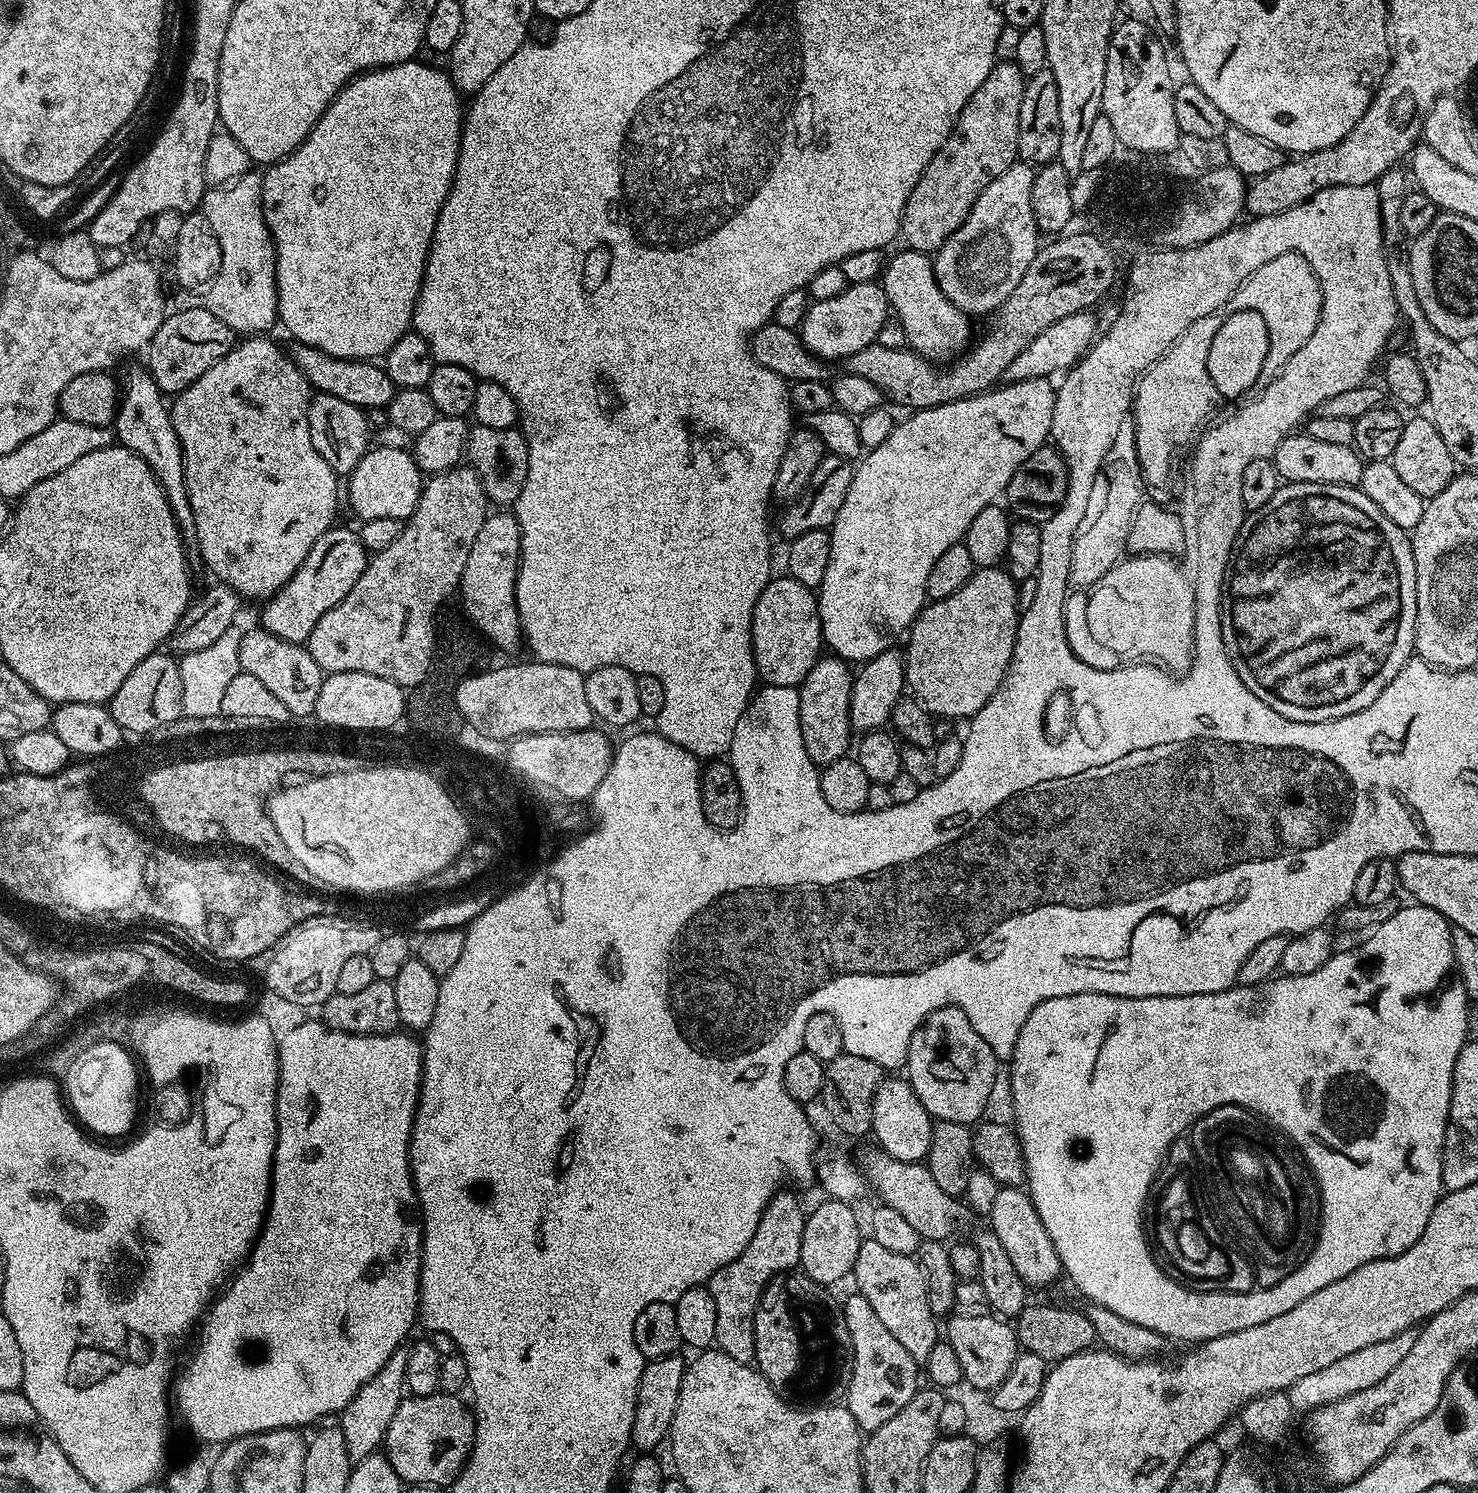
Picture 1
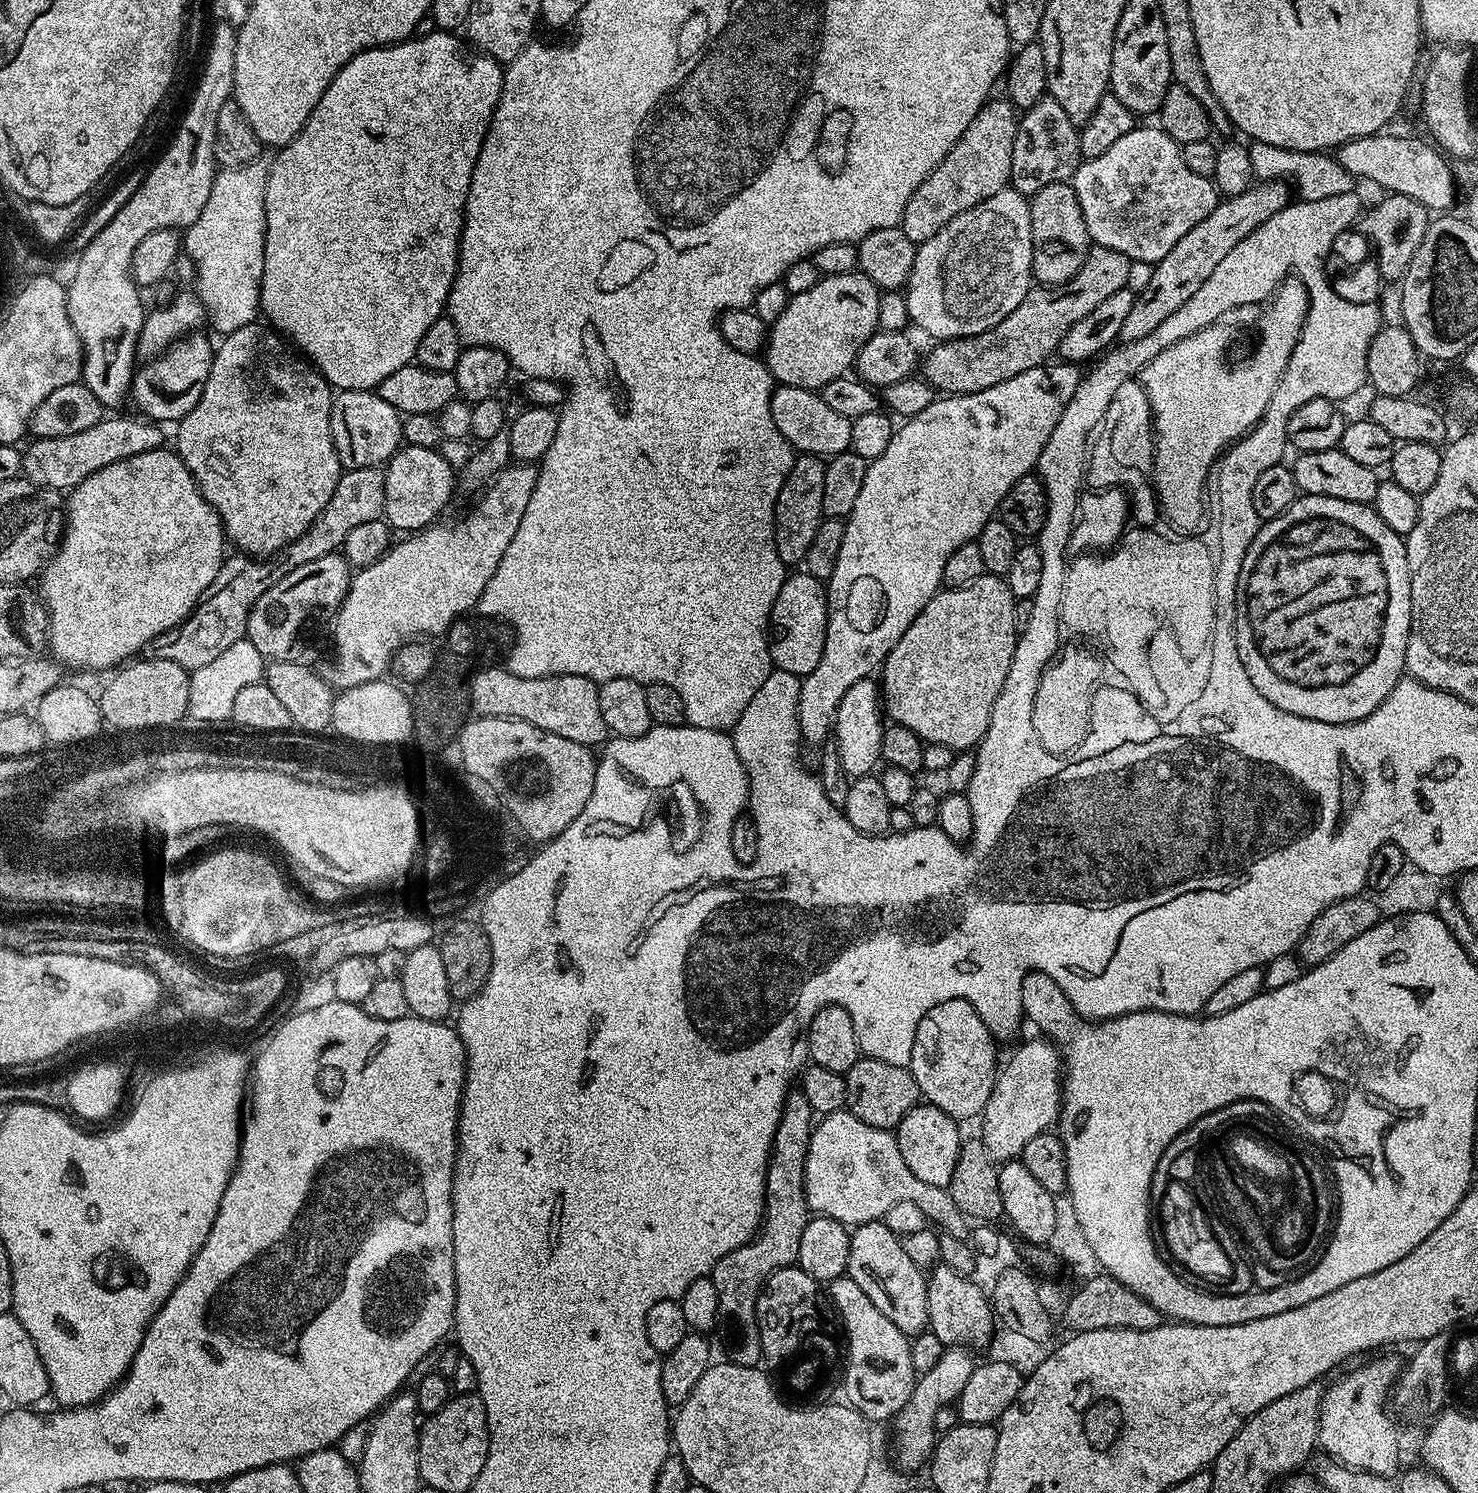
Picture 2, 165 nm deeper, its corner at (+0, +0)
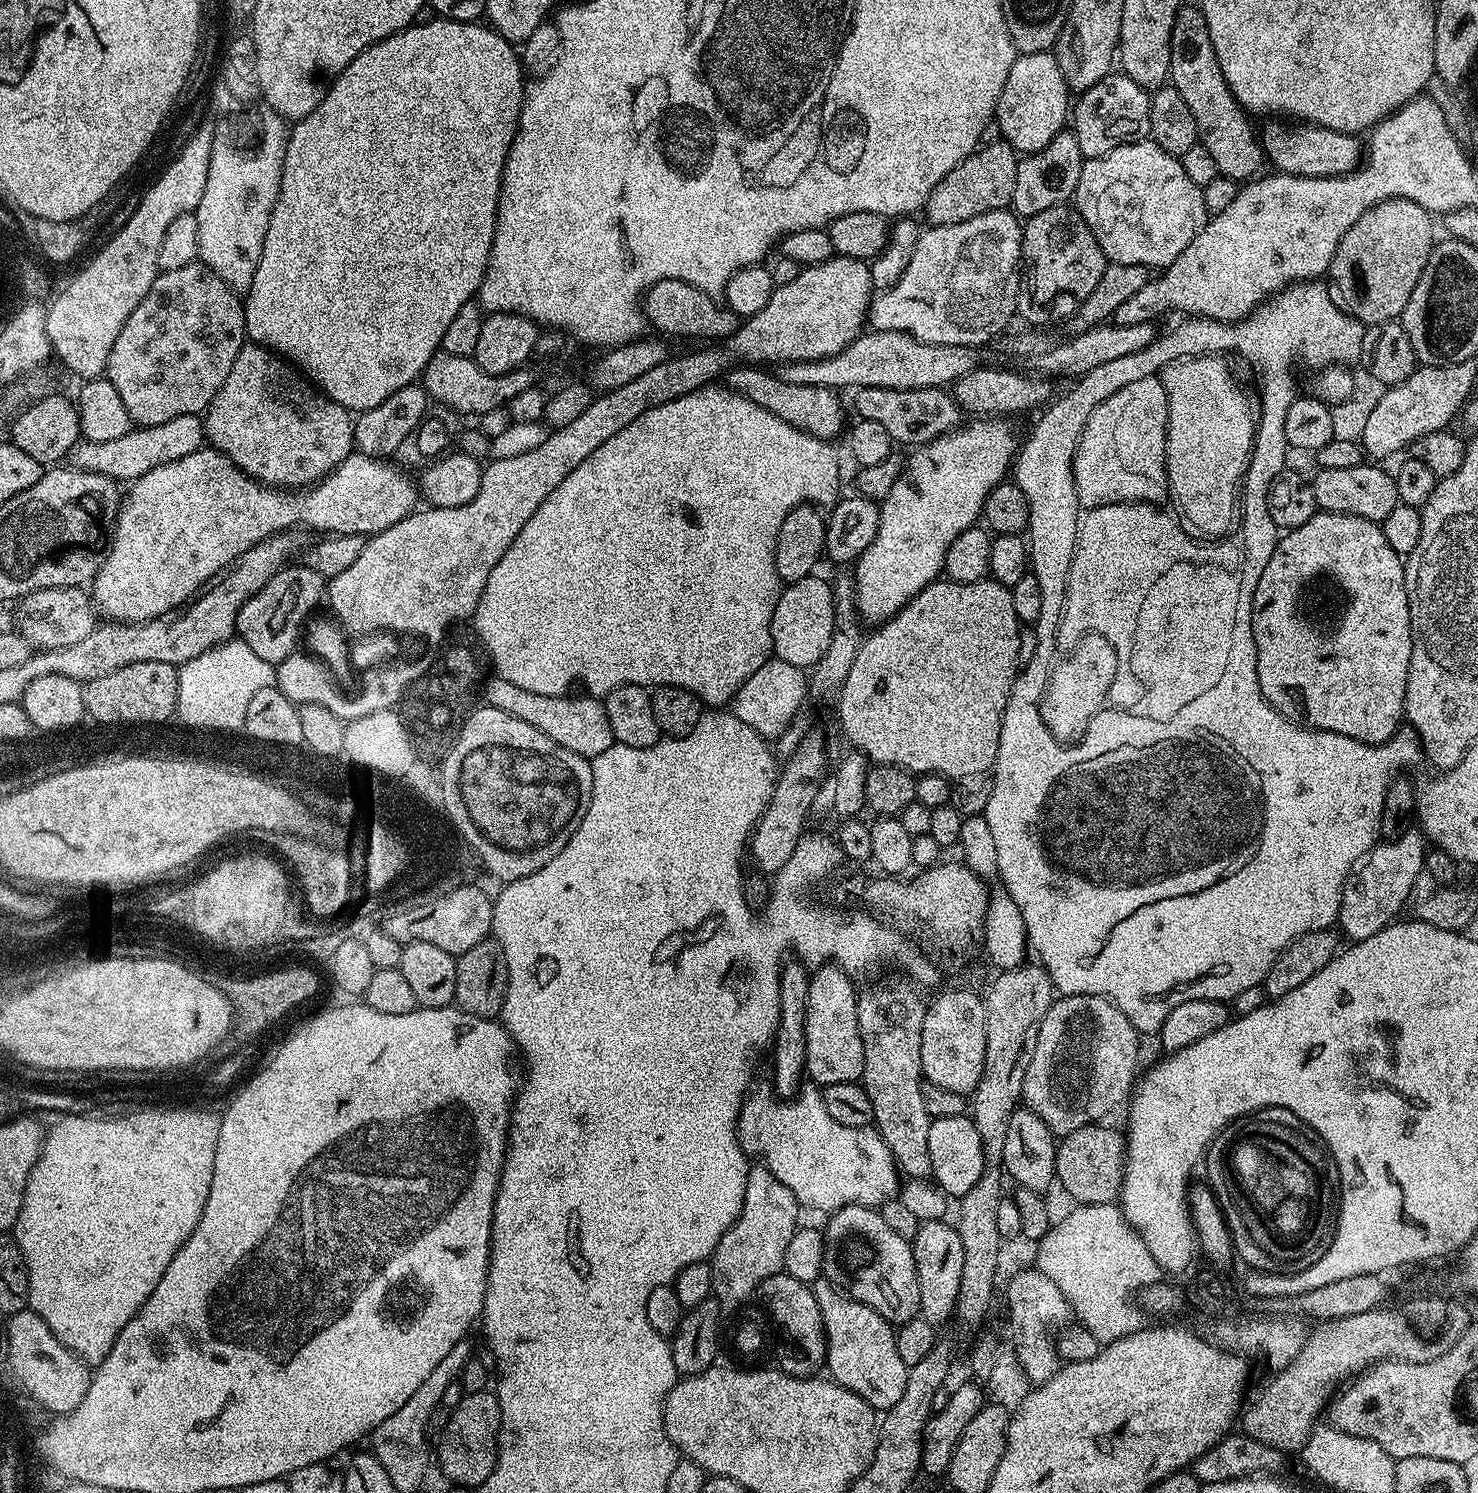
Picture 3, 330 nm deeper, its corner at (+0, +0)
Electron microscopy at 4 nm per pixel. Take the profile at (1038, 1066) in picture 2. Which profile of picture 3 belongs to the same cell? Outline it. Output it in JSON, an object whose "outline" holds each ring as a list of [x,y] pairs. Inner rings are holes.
{"outline":[[[1065,996],[1053,999],[1042,1030],[1038,1030],[1038,1046],[1034,1058],[1026,1066],[1026,1082],[1022,1082],[1023,1103],[1046,1122],[1057,1137],[1069,1136],[1074,1130],[1103,1121],[1120,1103],[1129,1099],[1137,1079],[1136,1063],[1140,1060],[1141,1033],[1137,1032],[1130,1018],[1104,996]]]}

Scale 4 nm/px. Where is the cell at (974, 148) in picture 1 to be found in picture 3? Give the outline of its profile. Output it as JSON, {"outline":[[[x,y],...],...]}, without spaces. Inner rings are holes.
{"outline":[[[996,138],[993,144],[987,144],[977,147],[961,164],[954,166],[954,170],[950,170],[938,186],[934,186],[922,209],[923,215],[928,215],[929,225],[966,222],[970,218],[978,218],[978,214],[1007,209],[1011,205],[1018,174],[1018,153],[1003,138]]]}

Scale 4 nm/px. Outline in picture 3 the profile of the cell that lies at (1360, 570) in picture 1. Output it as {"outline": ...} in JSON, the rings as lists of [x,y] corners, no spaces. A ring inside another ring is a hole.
{"outline":[[[1317,511],[1316,515],[1310,518],[1310,522],[1285,531],[1277,539],[1274,554],[1270,554],[1270,562],[1266,562],[1266,570],[1262,570],[1258,578],[1258,586],[1252,595],[1252,606],[1254,609],[1252,633],[1256,647],[1256,669],[1260,693],[1272,707],[1277,708],[1282,715],[1298,724],[1317,728],[1323,732],[1342,734],[1346,738],[1354,738],[1363,744],[1384,744],[1390,737],[1396,735],[1405,719],[1404,699],[1412,653],[1412,627],[1408,595],[1404,585],[1404,560],[1397,552],[1390,550],[1390,542],[1386,542],[1386,534],[1377,521]]]}

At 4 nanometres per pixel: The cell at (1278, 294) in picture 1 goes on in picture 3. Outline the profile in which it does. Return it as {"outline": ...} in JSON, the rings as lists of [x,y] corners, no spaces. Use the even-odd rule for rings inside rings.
{"outline":[[[1216,354],[1178,360],[1166,366],[1158,376],[1168,395],[1168,425],[1172,427],[1175,441],[1165,448],[1165,457],[1171,459],[1173,491],[1176,491],[1177,499],[1180,499],[1185,516],[1209,536],[1223,531],[1228,520],[1231,520],[1235,485],[1244,479],[1254,443],[1253,409],[1252,412],[1248,409],[1248,400],[1244,397],[1243,390],[1236,385],[1231,370],[1220,360],[1223,359]]]}

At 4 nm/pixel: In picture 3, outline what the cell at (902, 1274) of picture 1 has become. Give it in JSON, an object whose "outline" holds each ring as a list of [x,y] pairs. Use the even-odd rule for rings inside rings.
{"outline":[[[860,1204],[840,1208],[827,1220],[826,1268],[833,1272],[833,1277],[842,1275],[844,1268],[849,1268],[843,1284],[847,1295],[873,1308],[893,1326],[917,1319],[920,1311],[918,1274],[910,1241],[890,1230],[877,1209],[863,1208]]]}

